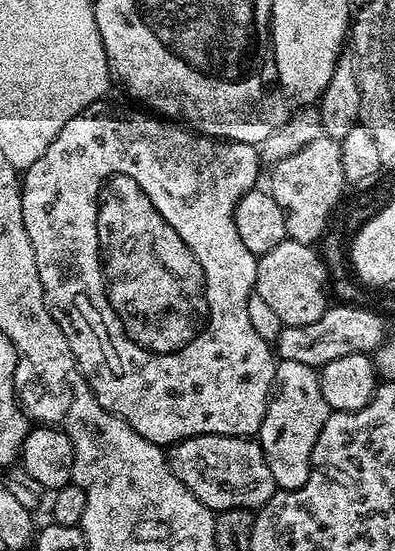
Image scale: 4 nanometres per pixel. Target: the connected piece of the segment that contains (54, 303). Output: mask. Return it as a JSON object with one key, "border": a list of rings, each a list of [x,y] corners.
{"border":[[[102,106],[73,116],[73,120],[69,120],[69,124],[57,132],[57,140],[45,148],[45,156],[32,164],[21,178],[25,232],[29,232],[29,240],[33,244],[43,299],[47,301],[49,312],[61,332],[65,332],[75,365],[79,367],[96,400],[118,418],[125,419],[138,434],[145,436],[145,440],[170,448],[186,438],[206,434],[224,434],[234,438],[258,435],[275,385],[277,358],[272,343],[261,340],[249,321],[249,299],[255,289],[257,256],[249,252],[245,244],[241,244],[235,223],[237,200],[241,200],[245,192],[256,189],[258,183],[255,182],[261,167],[258,149],[249,142],[208,138],[206,134],[197,134],[190,128],[142,109]]]}

